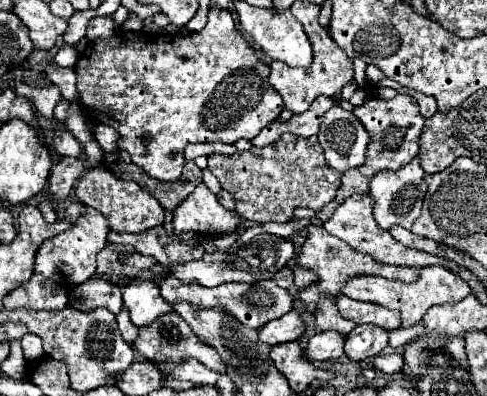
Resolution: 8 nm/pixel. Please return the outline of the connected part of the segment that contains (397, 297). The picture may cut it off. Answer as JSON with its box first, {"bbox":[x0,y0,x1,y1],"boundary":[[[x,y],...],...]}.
{"bbox":[341,265,471,327],"boundary":[[[431,265],[431,267],[421,269],[419,279],[413,283],[391,281],[391,279],[383,279],[379,275],[359,275],[359,277],[347,279],[347,283],[341,287],[341,293],[351,299],[357,299],[357,301],[371,301],[371,303],[383,305],[387,309],[397,309],[397,311],[401,311],[403,327],[409,327],[413,323],[417,323],[429,307],[439,305],[439,303],[461,301],[461,299],[465,299],[465,295],[471,293],[471,289],[457,273],[453,273],[441,265]]]}

